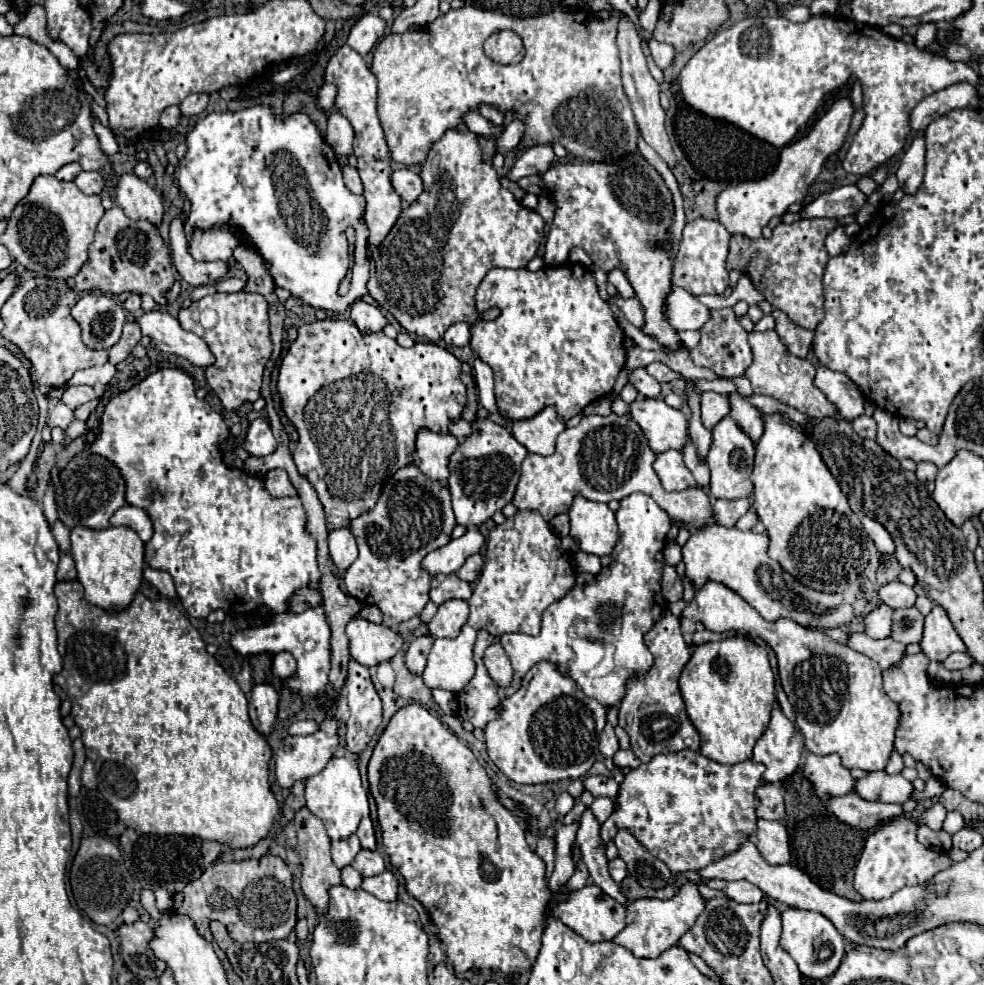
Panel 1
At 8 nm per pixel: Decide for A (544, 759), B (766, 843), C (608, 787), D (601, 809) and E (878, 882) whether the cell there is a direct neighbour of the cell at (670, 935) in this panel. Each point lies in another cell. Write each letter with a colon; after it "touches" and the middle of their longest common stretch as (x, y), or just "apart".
A: apart
B: apart
C: apart
D: apart
E: apart

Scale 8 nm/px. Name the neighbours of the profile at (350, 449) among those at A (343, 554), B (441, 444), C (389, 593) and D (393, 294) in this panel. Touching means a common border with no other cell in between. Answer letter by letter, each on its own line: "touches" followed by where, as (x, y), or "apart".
A: touches (338, 529)
B: touches (416, 437)
C: touches (380, 494)
D: touches (428, 340)

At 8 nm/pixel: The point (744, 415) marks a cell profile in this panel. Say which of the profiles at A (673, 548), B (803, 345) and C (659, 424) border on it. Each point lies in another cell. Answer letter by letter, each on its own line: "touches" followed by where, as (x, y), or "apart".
A: apart
B: apart
C: apart

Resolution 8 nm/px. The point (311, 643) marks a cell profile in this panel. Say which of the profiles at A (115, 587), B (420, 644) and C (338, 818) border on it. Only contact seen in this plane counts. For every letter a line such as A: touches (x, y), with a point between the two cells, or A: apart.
A: apart
B: apart
C: apart

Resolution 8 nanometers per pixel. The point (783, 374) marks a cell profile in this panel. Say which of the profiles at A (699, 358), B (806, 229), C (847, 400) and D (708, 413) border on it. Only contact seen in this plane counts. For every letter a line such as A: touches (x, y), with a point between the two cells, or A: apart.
A: touches (751, 353)
B: apart
C: touches (823, 392)
D: apart

